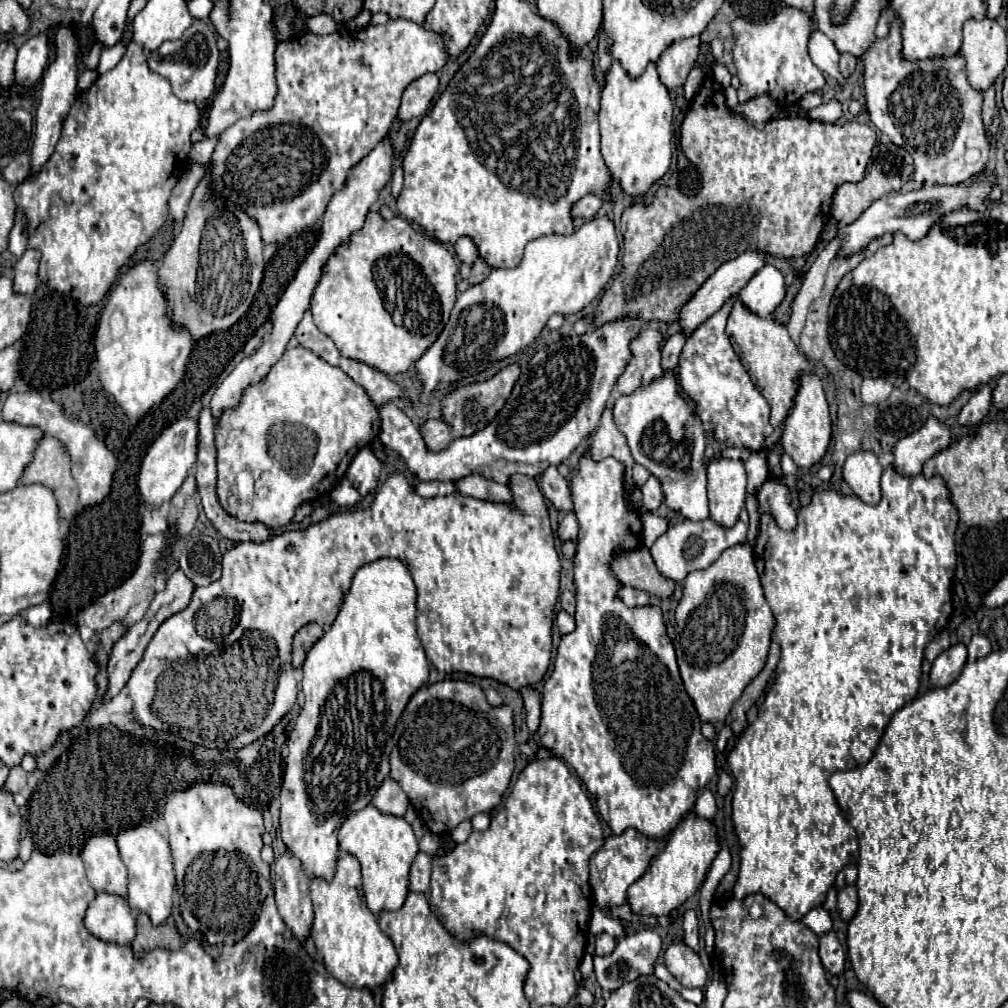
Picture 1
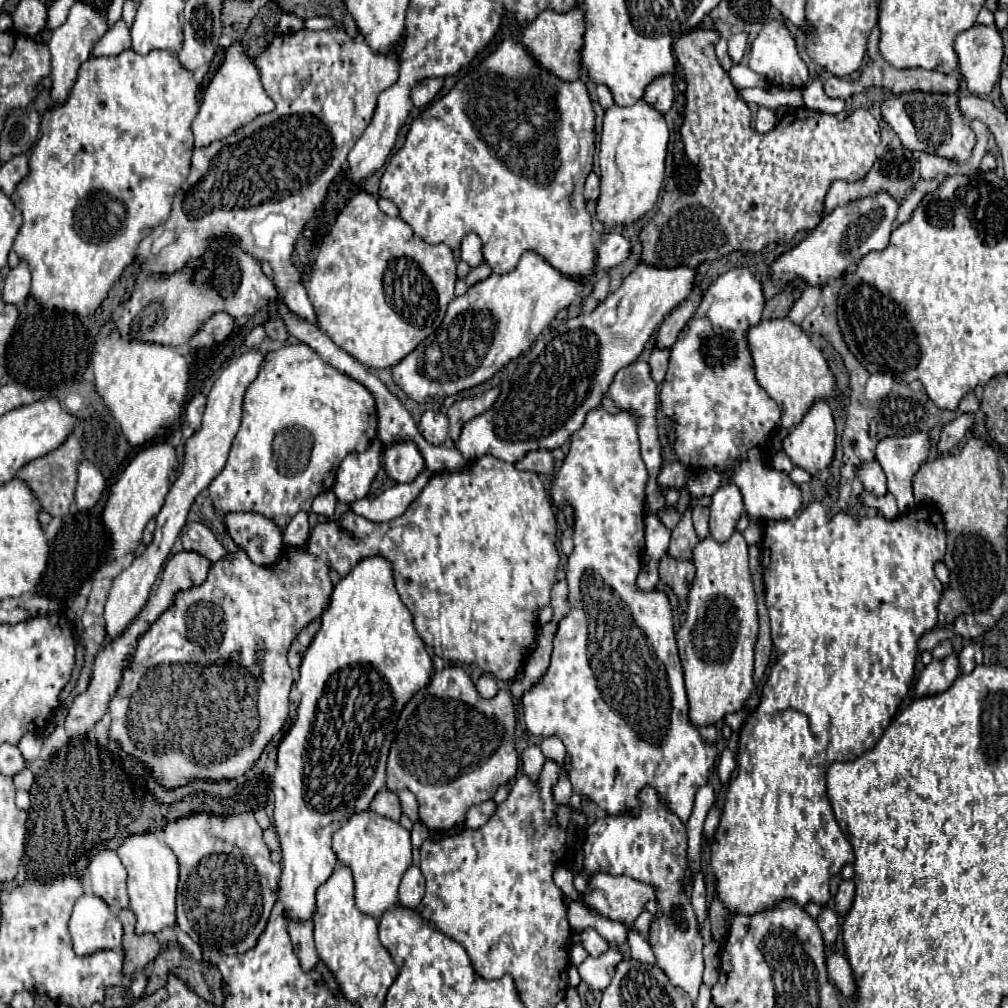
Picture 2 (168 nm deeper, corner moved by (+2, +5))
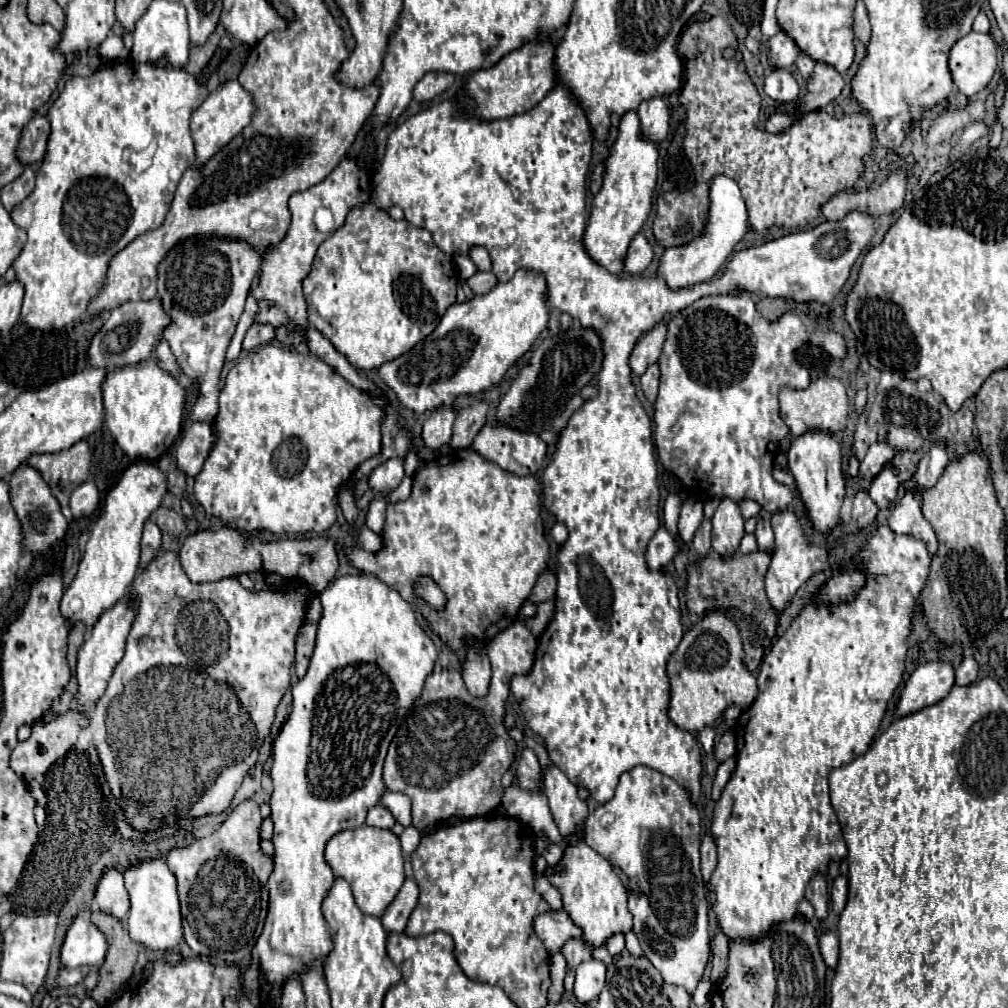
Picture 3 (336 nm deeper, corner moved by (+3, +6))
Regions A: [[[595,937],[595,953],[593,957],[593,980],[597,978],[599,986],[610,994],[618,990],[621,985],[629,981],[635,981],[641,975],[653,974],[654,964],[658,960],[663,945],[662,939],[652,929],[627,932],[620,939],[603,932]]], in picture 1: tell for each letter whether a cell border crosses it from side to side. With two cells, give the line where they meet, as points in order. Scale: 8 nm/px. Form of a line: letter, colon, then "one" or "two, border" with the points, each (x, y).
A: two, border (618, 939), (614, 948), (607, 954), (596, 955)

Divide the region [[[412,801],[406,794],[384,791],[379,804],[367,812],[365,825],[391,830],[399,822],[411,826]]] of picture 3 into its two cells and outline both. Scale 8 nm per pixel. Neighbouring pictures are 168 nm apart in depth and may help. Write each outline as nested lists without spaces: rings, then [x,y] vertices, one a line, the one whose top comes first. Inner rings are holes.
[[[384,791],[380,805],[393,814],[394,820],[406,828],[411,826],[412,801],[406,794]]]
[[[380,803],[367,812],[365,820],[367,826],[391,830],[394,823],[396,823],[396,820],[394,820],[393,814],[390,814],[386,807],[381,806]]]

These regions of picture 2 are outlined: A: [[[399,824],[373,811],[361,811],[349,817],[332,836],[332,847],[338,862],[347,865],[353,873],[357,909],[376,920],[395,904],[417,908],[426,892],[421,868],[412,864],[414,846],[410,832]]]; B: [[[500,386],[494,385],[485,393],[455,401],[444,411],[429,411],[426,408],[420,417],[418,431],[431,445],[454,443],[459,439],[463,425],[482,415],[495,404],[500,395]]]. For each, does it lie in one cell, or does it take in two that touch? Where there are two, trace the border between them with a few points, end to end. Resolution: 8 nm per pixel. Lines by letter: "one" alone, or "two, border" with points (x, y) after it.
A: two, border (411, 863), (402, 875), (397, 889), (398, 903)
B: two, border (444, 410), (449, 423), (447, 431), (449, 440)

